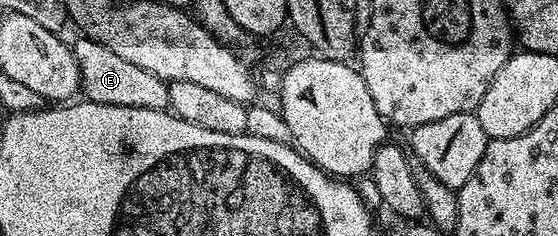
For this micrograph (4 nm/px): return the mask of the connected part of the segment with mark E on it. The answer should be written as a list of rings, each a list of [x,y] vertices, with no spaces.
[[[82,36],[72,49],[78,61],[78,71],[82,77],[80,90],[85,101],[105,106],[149,110],[166,110],[169,107],[170,88],[168,82],[160,76],[153,75],[151,71],[116,56],[111,49],[90,37]]]

